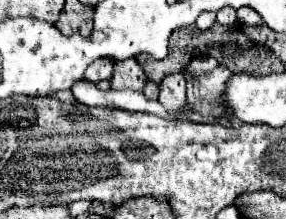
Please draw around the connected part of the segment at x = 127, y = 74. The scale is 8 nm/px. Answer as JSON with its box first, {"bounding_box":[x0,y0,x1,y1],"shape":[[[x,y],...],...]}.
{"bounding_box":[112,59,148,91],"shape":[[[136,59],[116,61],[116,69],[114,69],[114,77],[112,77],[112,89],[116,89],[116,91],[120,91],[120,89],[144,91],[146,81],[148,79],[146,79],[146,75],[144,75],[144,71]]]}

